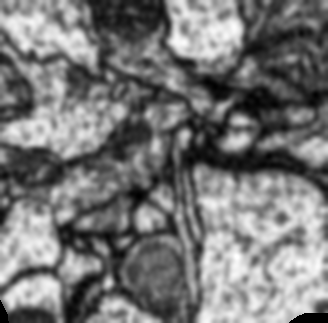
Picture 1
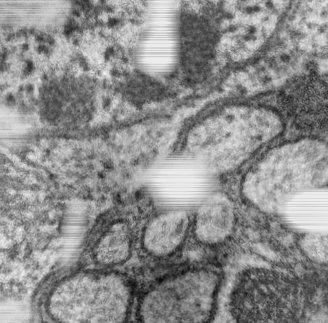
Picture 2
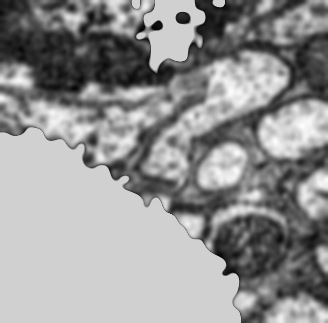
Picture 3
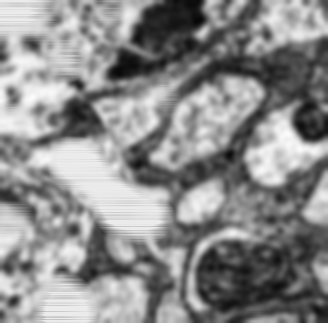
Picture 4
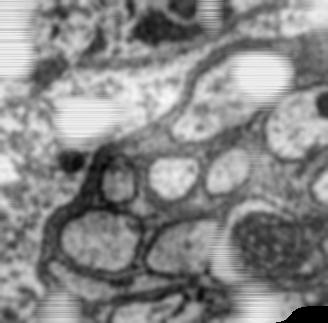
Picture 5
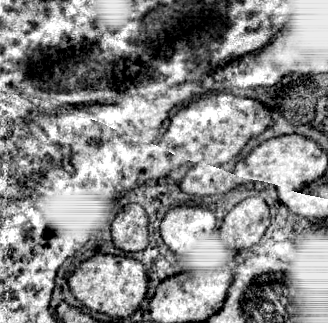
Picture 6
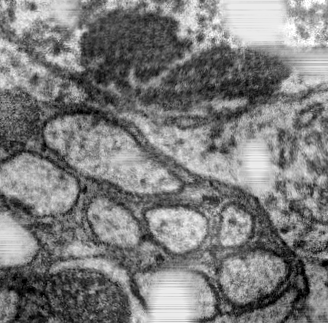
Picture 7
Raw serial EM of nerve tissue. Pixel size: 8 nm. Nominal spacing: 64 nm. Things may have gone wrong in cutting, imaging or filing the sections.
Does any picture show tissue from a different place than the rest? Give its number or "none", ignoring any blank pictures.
1

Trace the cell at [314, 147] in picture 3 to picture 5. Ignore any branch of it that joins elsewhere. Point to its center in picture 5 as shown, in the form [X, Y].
[304, 122]

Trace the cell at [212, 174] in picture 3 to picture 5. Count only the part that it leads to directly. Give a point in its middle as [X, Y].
[228, 172]

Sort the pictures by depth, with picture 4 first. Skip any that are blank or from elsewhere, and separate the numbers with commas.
4, 5, 2, 6, 7, 3

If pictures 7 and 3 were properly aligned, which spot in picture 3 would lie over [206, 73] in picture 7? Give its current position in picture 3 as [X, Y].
[114, 59]

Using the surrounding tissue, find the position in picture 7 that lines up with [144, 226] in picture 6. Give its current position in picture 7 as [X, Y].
[221, 223]

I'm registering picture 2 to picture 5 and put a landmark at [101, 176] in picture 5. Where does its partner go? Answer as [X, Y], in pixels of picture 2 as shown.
[99, 241]

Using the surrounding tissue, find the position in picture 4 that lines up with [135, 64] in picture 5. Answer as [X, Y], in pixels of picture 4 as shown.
[116, 95]

